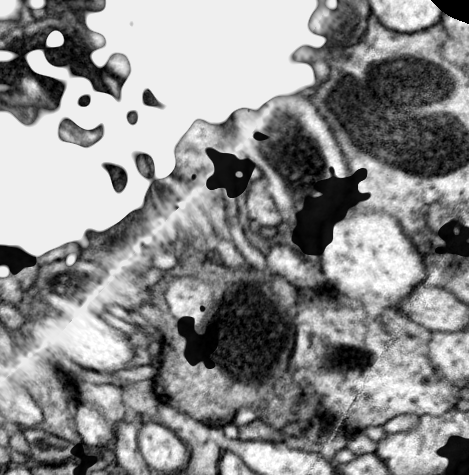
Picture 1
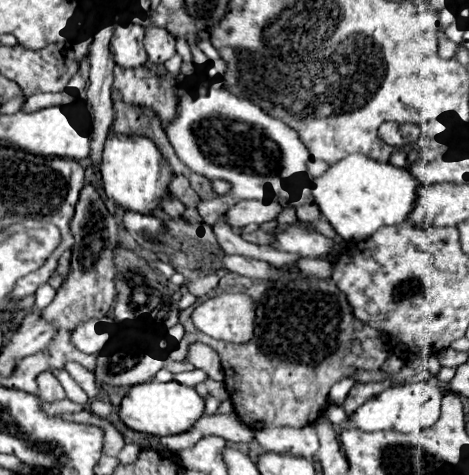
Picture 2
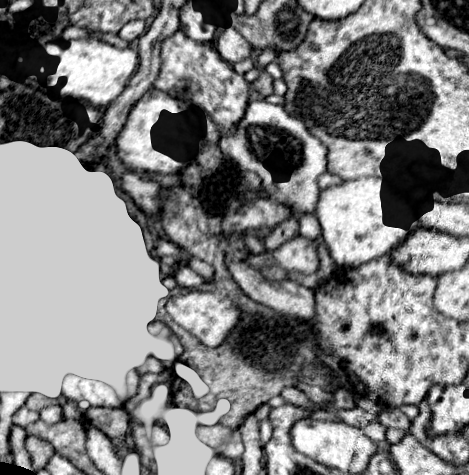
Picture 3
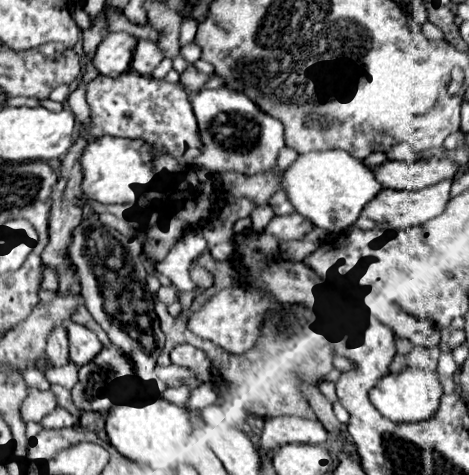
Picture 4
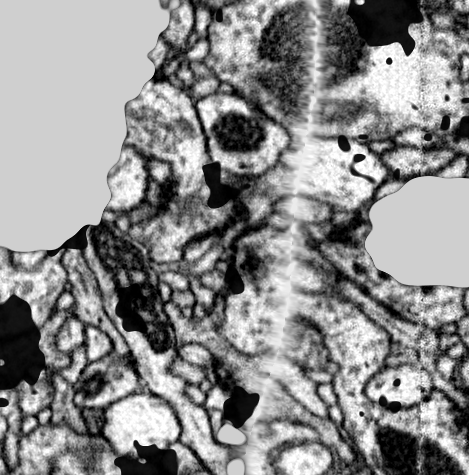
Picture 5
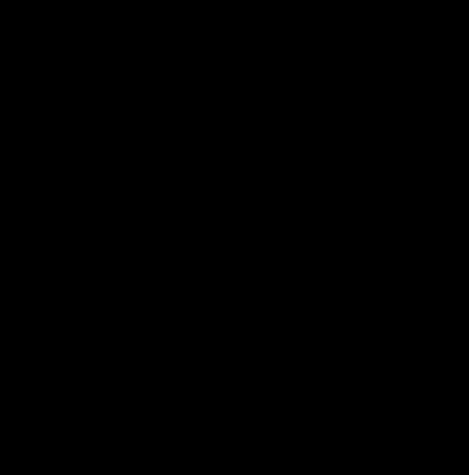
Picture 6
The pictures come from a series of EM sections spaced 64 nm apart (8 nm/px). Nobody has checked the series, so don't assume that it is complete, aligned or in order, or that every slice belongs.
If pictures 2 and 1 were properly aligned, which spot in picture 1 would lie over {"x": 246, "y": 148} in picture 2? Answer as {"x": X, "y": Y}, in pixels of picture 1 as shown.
{"x": 295, "y": 152}

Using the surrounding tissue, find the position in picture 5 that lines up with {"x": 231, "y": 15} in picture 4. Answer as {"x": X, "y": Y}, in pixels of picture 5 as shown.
{"x": 239, "y": 22}

